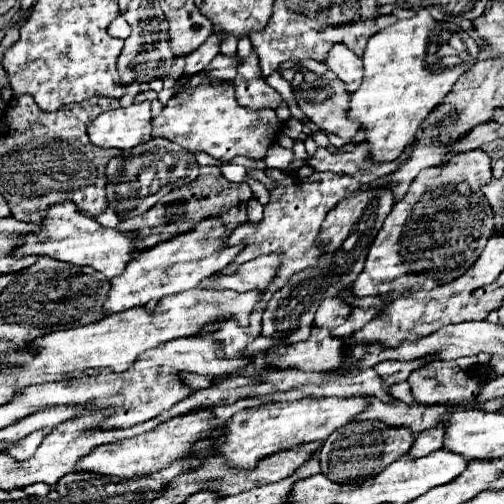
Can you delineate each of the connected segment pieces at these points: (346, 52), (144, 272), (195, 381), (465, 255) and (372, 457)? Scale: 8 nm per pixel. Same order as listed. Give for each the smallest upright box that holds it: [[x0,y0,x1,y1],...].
[[327,44,363,92],[105,216,243,314],[183,374,211,388],[353,148,493,296],[319,422,413,482]]

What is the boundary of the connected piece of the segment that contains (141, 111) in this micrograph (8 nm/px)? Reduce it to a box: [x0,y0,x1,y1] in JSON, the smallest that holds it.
[87,102,151,150]

